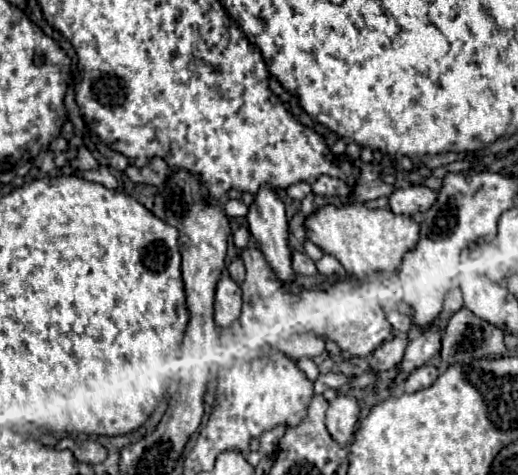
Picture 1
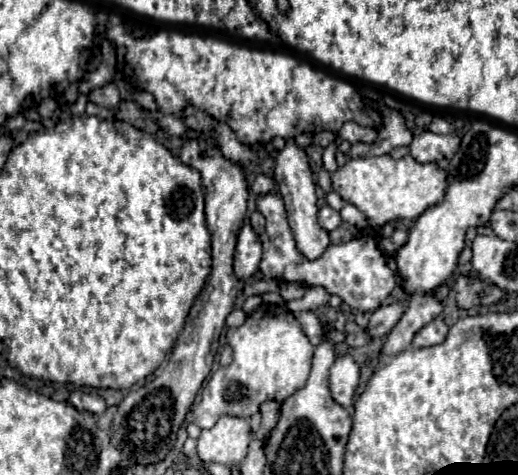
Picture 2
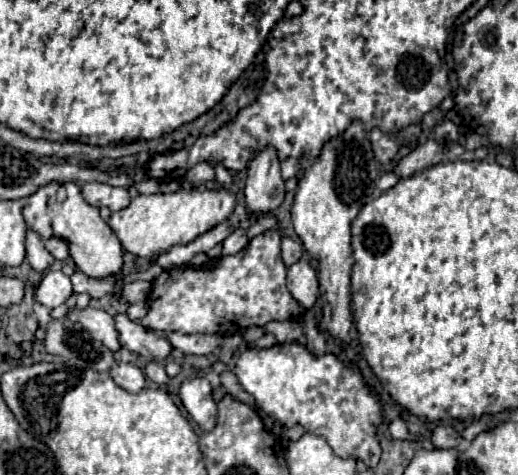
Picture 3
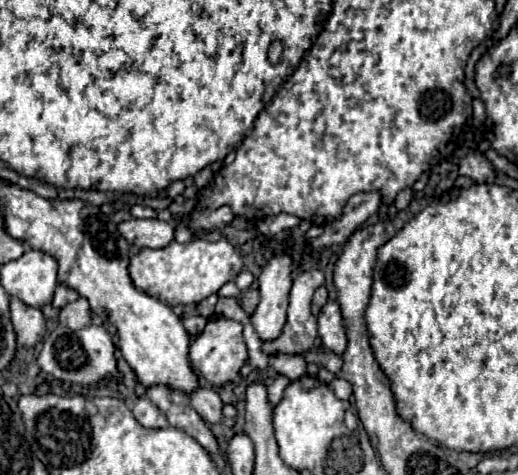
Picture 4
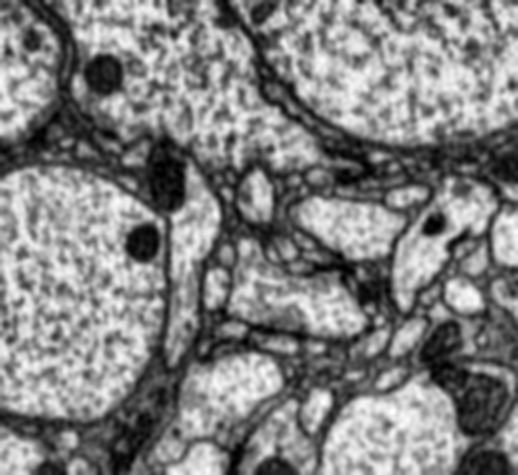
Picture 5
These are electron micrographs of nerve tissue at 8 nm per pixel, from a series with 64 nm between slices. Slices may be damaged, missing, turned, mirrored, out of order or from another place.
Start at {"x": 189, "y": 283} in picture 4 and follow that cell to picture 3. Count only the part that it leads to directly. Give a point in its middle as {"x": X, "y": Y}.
{"x": 151, "y": 224}

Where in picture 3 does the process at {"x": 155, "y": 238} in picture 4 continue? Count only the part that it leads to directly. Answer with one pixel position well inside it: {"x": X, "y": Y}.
{"x": 99, "y": 195}

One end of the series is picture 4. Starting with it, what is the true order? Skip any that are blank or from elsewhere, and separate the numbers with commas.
4, 2, 1, 5, 3

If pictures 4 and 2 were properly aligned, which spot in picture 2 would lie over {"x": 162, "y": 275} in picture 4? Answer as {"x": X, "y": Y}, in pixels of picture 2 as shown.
{"x": 416, "y": 193}

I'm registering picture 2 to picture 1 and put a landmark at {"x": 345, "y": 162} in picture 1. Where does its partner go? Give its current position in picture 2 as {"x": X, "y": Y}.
{"x": 373, "y": 104}

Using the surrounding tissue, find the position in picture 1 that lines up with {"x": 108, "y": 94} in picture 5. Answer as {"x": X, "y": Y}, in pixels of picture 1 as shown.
{"x": 114, "y": 107}

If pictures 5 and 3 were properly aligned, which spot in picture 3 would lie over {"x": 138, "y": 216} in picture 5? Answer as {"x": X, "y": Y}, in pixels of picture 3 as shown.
{"x": 379, "y": 216}

